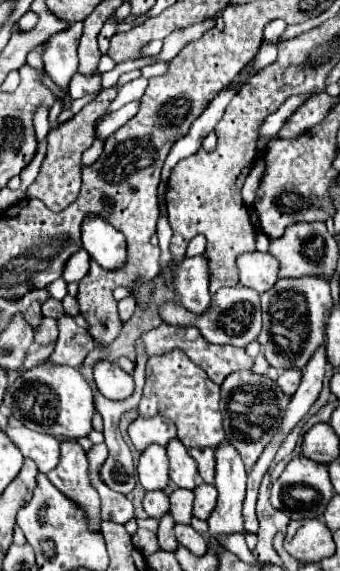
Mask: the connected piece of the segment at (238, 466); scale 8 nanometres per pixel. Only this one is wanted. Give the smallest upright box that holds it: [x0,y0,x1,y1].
[208,443,246,545]

